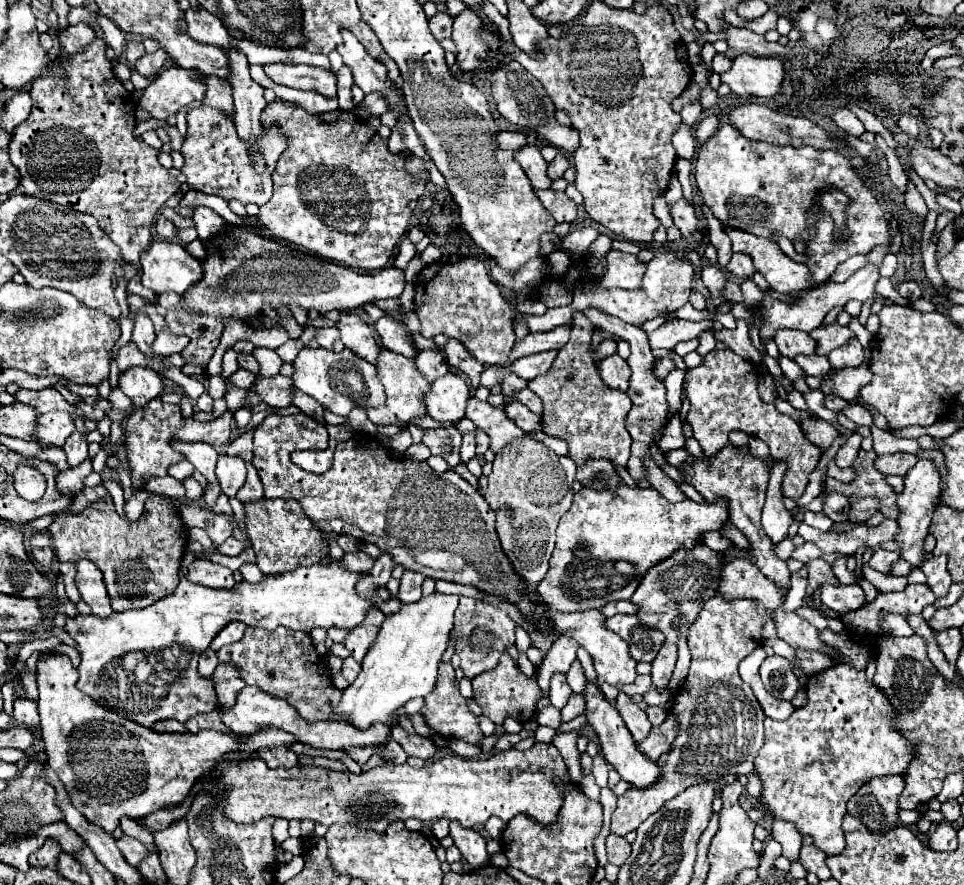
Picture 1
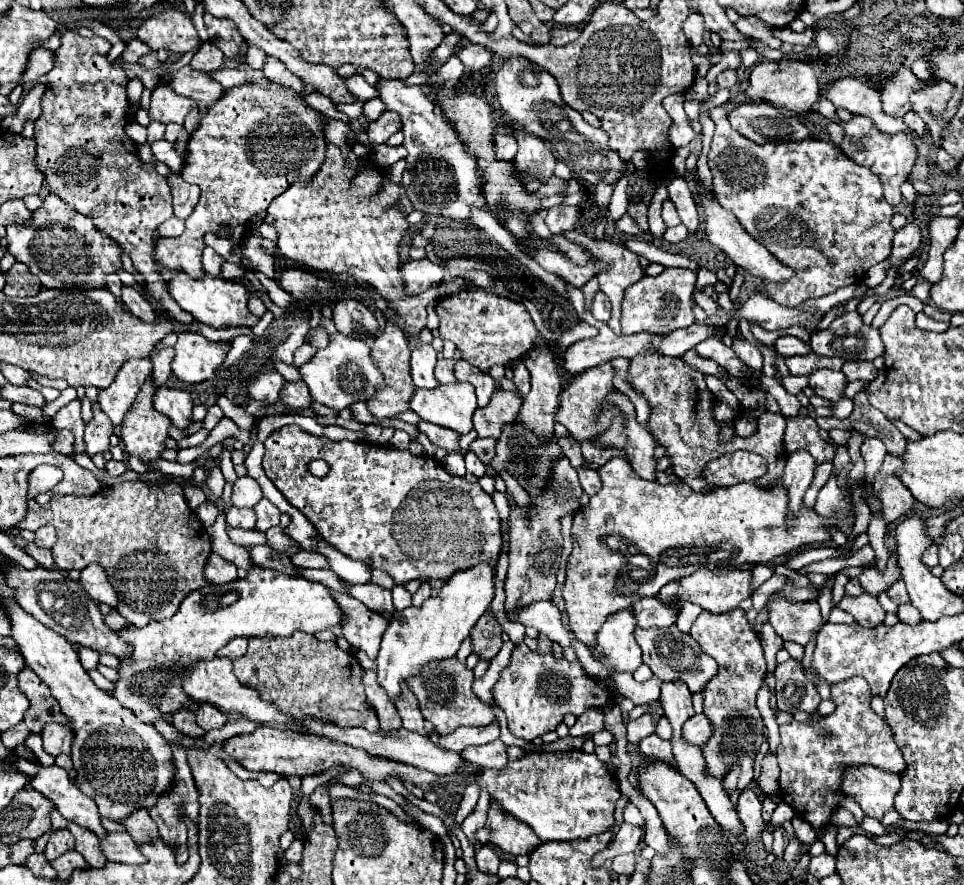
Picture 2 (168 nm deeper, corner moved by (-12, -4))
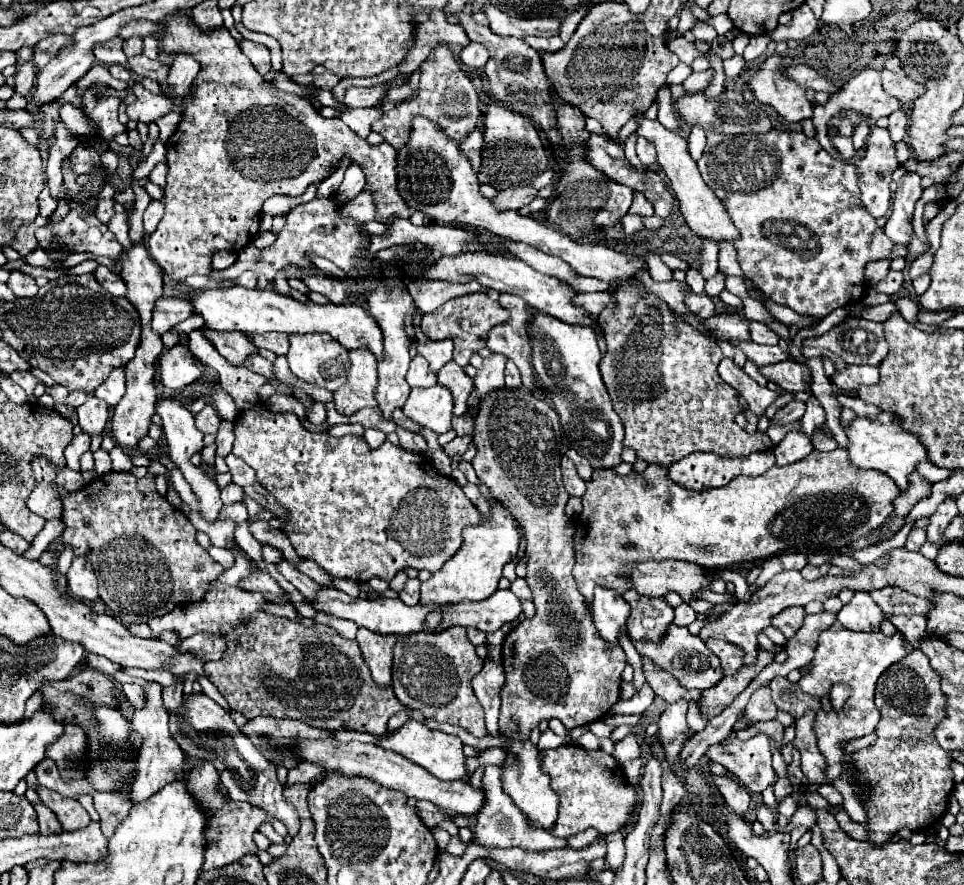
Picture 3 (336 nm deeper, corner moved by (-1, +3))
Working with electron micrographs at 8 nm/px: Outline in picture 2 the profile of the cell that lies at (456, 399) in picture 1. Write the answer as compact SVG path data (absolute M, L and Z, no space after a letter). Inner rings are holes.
M470 383L438 385L436 389L416 389L410 409L424 421L440 427L460 431L462 435L472 431L472 413L476 411L476 395Z

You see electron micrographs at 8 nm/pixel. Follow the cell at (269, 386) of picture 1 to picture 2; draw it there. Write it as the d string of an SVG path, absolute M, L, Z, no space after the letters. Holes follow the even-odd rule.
M264 369L262 375L258 375L254 381L250 381L248 395L250 395L250 399L276 405L276 403L280 403L280 387L284 385L284 381L286 379L278 371Z

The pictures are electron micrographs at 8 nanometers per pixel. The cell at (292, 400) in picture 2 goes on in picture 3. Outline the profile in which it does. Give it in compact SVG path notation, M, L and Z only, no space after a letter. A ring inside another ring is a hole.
M257 354L257 356L249 356L249 360L245 362L245 368L249 368L251 372L257 372L257 374L261 374L261 376L265 376L265 378L273 378L271 366L273 366L273 364L271 364L269 360L261 358L259 354Z

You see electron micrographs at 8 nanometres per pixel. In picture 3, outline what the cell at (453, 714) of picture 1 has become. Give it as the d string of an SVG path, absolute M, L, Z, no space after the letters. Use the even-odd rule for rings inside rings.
M453 626L441 634L431 634L431 632L417 632L409 636L399 636L397 644L393 648L393 692L397 700L401 700L403 706L417 708L423 716L435 718L437 722L449 722L465 728L469 734L483 738L487 736L487 726L485 726L485 714L483 706L479 704L477 696L473 694L471 688L471 678L477 676L483 668L483 660L477 656L475 646L467 638L467 630L461 626Z

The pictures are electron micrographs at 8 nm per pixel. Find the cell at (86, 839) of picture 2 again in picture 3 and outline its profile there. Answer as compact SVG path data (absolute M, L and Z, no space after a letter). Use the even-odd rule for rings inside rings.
M39 784L35 786L35 792L39 794L41 802L57 814L59 822L63 824L63 830L73 832L73 830L85 828L91 822L89 814L83 810L83 806L77 800L65 798L65 796L61 796L61 794L57 794L57 792L49 790L49 788L43 788Z

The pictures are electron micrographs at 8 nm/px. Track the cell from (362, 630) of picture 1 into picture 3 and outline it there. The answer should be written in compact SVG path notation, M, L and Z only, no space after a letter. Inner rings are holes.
M281 558L275 566L277 566L277 570L285 576L285 580L289 580L289 582L291 582L307 600L313 600L313 598L315 598L317 590L321 588L319 584L315 584L309 576L301 574L295 566L291 566L291 564L289 564L287 560L283 560L283 558Z

